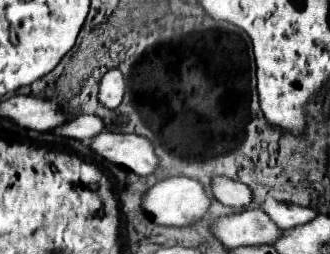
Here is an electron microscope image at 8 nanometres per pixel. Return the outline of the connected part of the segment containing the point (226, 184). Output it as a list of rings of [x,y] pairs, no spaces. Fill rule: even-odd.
[[[223,176],[213,178],[209,192],[215,200],[219,200],[231,208],[249,208],[253,202],[251,190],[245,184],[235,182],[231,178],[223,178]]]

